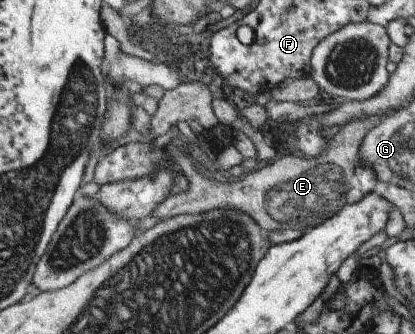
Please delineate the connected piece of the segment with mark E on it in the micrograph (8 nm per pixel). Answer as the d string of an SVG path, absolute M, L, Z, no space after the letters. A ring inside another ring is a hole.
M390 109L382 115L348 121L331 132L330 139L322 147L322 155L318 157L300 159L281 153L271 162L248 171L242 179L228 183L219 183L203 177L194 169L194 160L189 155L184 155L178 147L172 147L169 141L164 150L188 179L188 187L184 193L167 195L154 207L151 216L157 218L157 221L164 221L178 214L196 214L214 208L230 207L250 215L264 233L285 229L307 231L334 215L346 204L344 195L354 183L354 166L357 163L360 143L374 125L380 125L382 119L390 117L395 111L398 109Z

